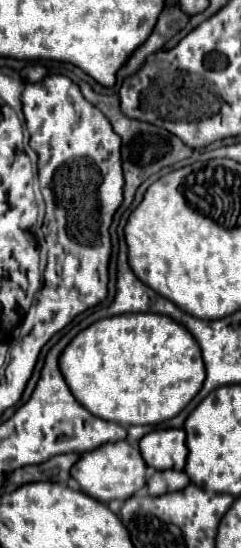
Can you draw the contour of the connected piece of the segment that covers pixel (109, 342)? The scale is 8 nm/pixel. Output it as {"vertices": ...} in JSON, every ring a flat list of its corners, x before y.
{"vertices":[[135,313,99,319,81,331,61,355,61,373,75,399,93,415,119,425,155,425,175,417,203,387,205,365,193,335,165,315]]}

